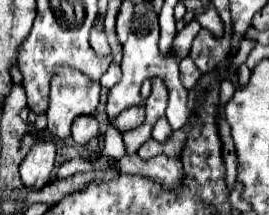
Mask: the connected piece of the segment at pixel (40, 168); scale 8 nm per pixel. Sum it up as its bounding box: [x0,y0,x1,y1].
[21,140,57,190]

